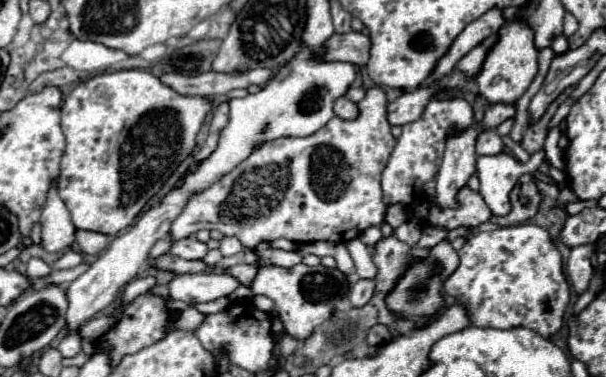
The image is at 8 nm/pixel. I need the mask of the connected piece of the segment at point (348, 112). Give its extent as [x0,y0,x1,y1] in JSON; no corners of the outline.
[334,97,358,119]

